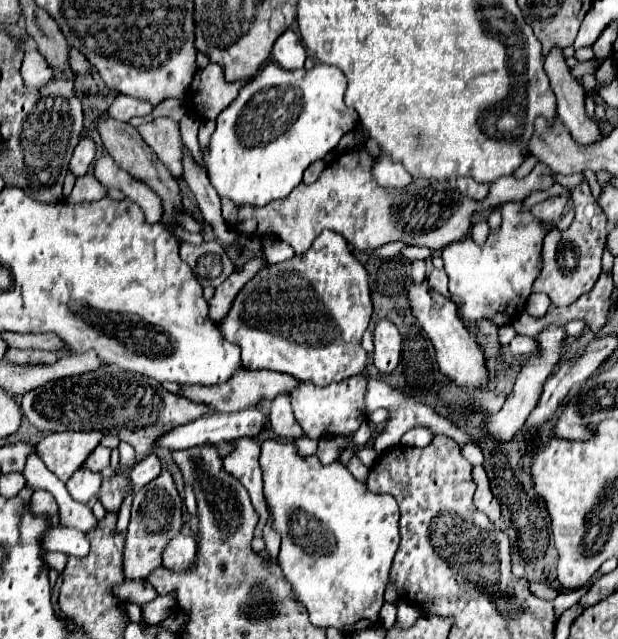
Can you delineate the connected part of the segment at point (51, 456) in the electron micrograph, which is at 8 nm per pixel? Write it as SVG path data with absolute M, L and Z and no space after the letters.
M53 432L37 444L37 454L43 464L61 480L67 482L75 470L83 466L87 456L101 440L101 432Z

